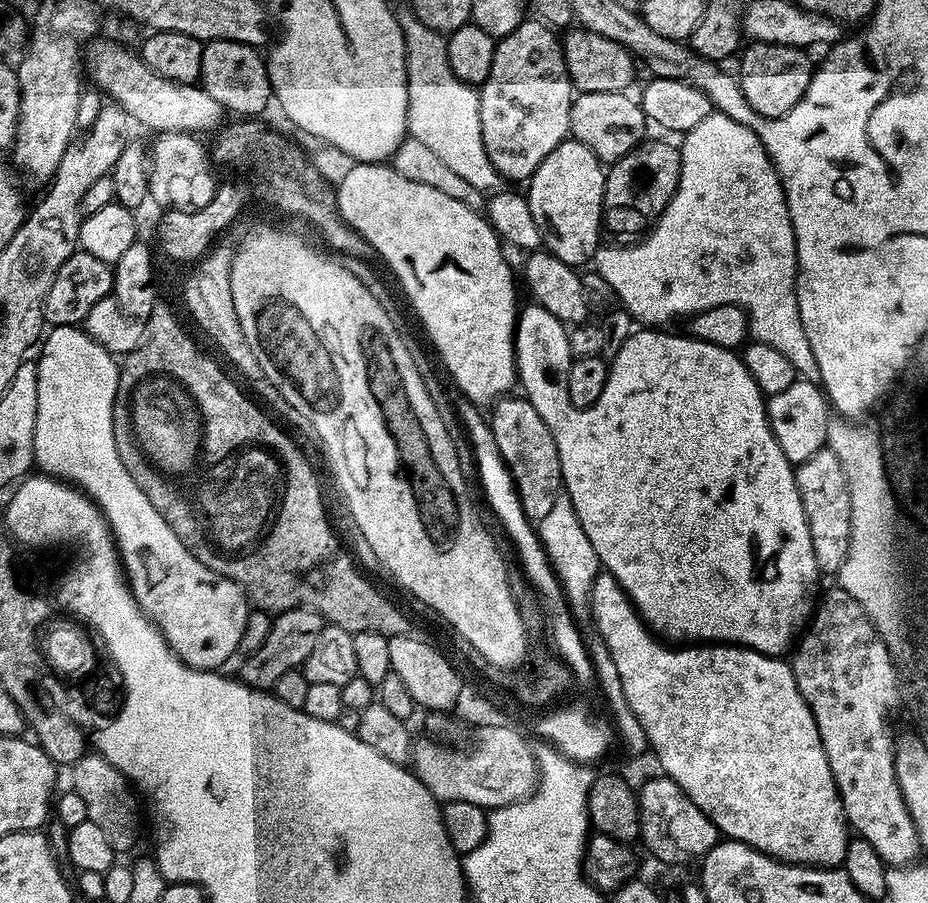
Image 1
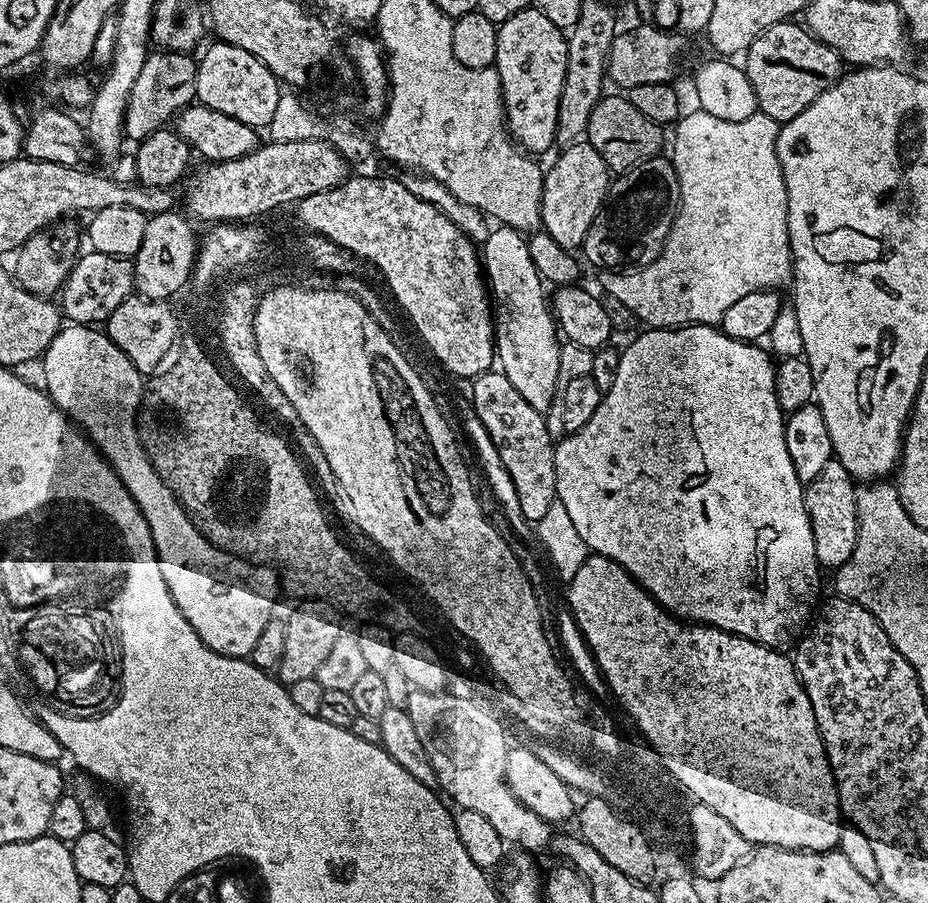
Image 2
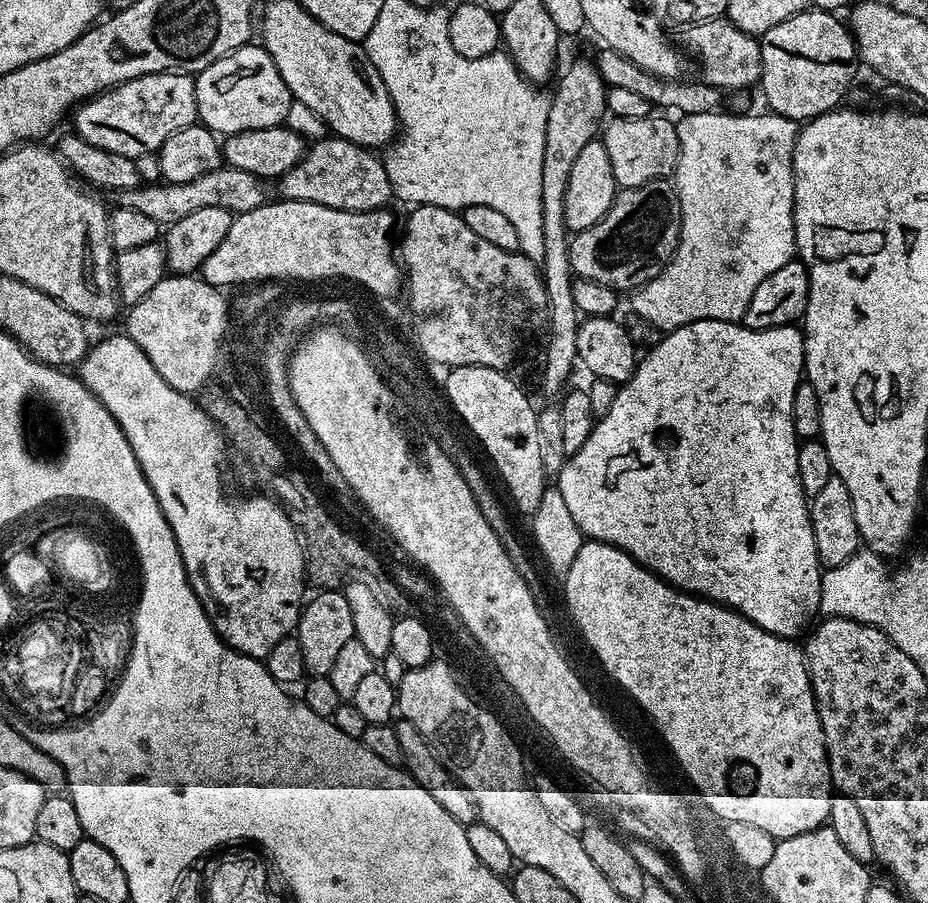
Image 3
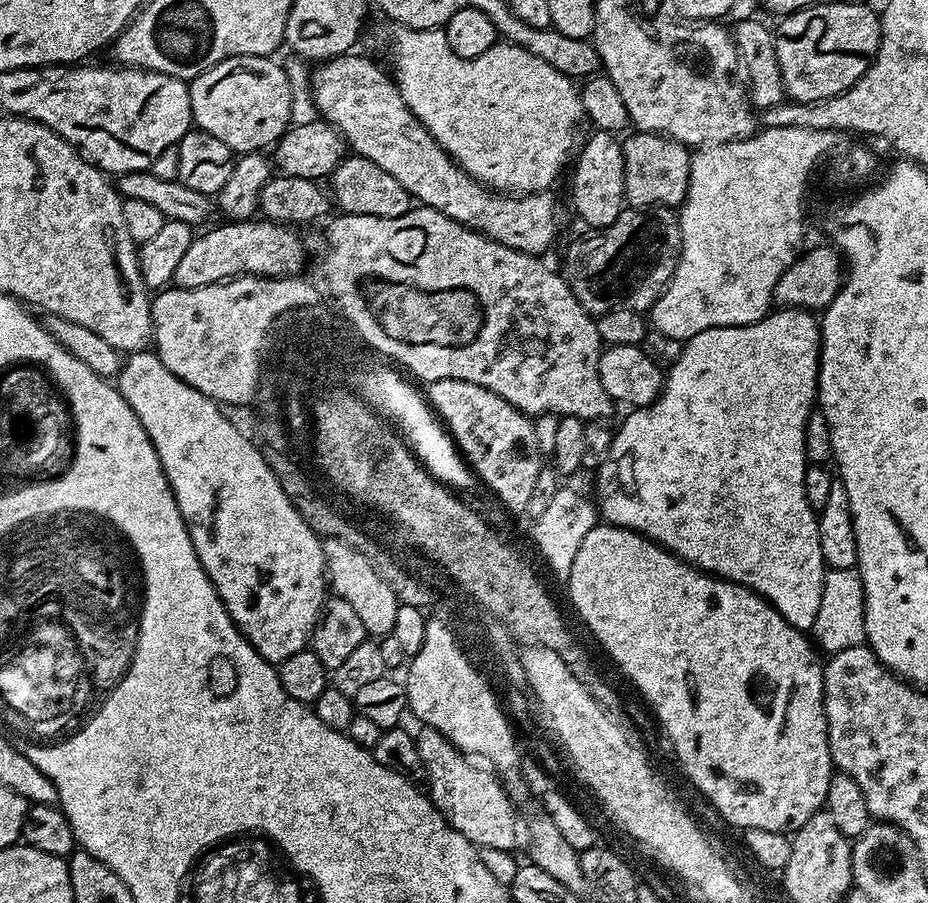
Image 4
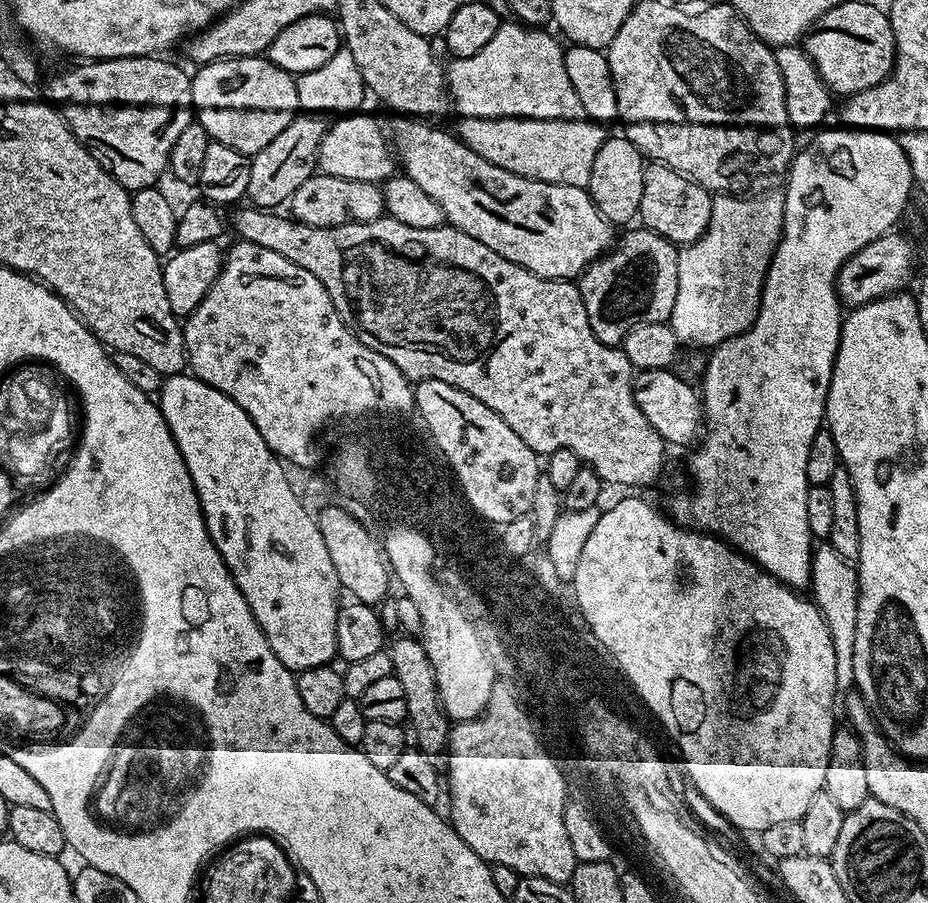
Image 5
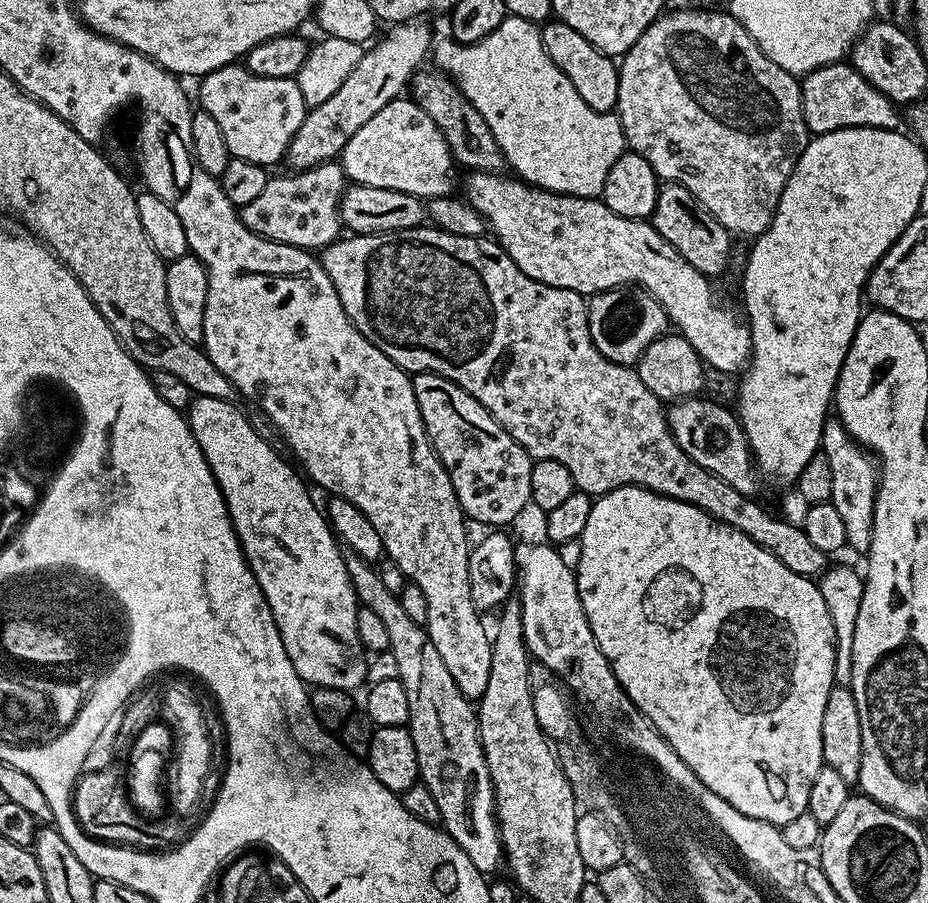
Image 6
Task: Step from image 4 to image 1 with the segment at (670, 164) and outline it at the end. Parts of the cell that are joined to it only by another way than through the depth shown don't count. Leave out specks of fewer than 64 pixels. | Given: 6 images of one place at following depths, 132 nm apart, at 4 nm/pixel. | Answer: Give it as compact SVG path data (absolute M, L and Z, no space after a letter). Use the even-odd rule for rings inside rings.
M582 92L573 99L570 106L571 139L582 142L595 156L604 162L615 162L645 139L646 117L635 99L623 92Z

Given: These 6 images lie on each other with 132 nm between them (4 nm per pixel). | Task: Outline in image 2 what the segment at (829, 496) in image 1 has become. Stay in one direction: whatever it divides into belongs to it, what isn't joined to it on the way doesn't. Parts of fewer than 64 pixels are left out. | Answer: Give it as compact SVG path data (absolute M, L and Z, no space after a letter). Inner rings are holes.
M833 458L822 466L822 474L804 485L804 505L810 518L810 530L814 534L816 563L824 570L835 570L854 554L858 542L858 510L856 509L857 481Z

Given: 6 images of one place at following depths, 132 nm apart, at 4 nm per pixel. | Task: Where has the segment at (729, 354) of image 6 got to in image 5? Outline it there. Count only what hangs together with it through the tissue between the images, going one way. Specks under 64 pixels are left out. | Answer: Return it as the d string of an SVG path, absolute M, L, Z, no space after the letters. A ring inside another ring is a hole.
M396 118L392 128L390 124L390 138L403 175L418 182L418 187L442 206L444 219L451 227L470 234L470 238L482 242L482 246L490 246L490 250L502 254L502 258L551 280L579 277L584 269L591 268L612 247L613 225L596 209L587 187L531 180L502 166L494 166L494 162L482 158L482 154L464 143L459 135L452 133L451 136L432 124L435 123L420 118Z

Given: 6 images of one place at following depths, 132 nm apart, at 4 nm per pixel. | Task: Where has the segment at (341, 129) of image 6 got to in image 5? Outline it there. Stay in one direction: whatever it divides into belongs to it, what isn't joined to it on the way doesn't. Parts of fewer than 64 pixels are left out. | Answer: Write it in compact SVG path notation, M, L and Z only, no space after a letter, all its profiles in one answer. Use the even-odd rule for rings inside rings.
M316 114L297 115L296 119L290 122L290 126L286 126L286 130L282 130L282 134L278 134L278 138L274 138L274 142L270 142L270 146L262 146L262 150L251 157L247 199L255 207L276 210L281 207L279 204L287 205L291 201L294 190L298 190L298 186L302 186L302 182L306 182L306 178L310 178L317 171L320 143L326 131L325 121L320 120L323 119Z

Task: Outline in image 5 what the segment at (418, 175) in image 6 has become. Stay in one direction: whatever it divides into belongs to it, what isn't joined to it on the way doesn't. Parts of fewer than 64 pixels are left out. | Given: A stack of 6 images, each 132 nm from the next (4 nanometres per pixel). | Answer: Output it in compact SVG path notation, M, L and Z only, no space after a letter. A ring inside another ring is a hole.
M356 114L341 115L333 124L327 125L320 143L319 171L334 178L354 178L371 184L383 182L398 168L394 159L394 148L386 135L385 125L383 128L372 116L354 115Z

